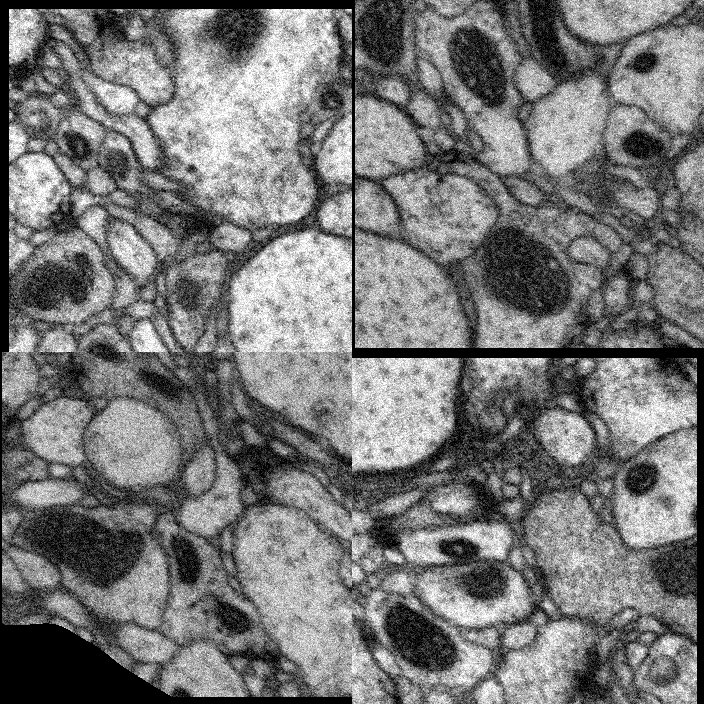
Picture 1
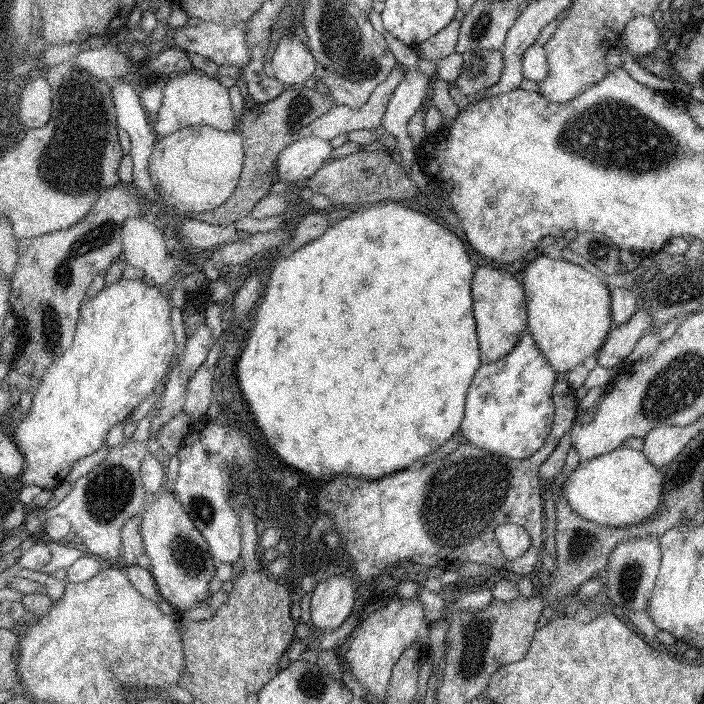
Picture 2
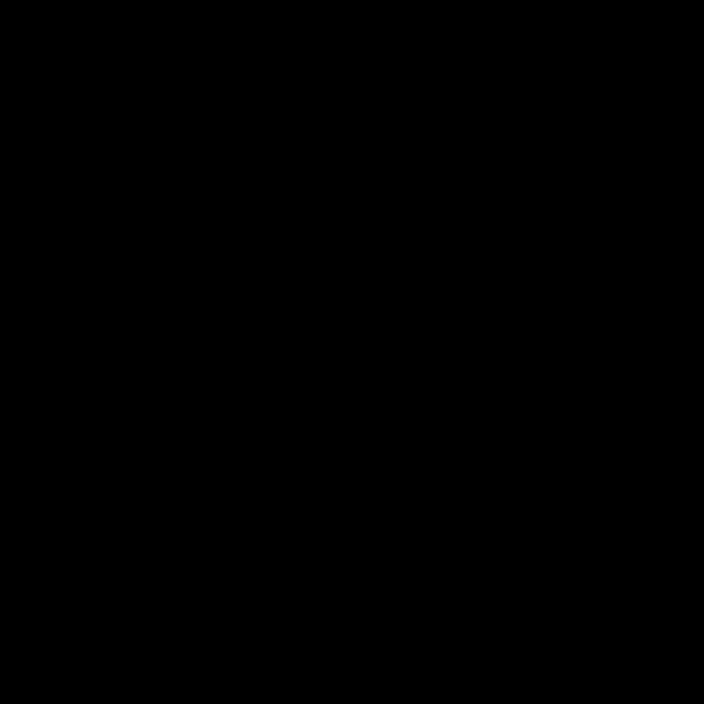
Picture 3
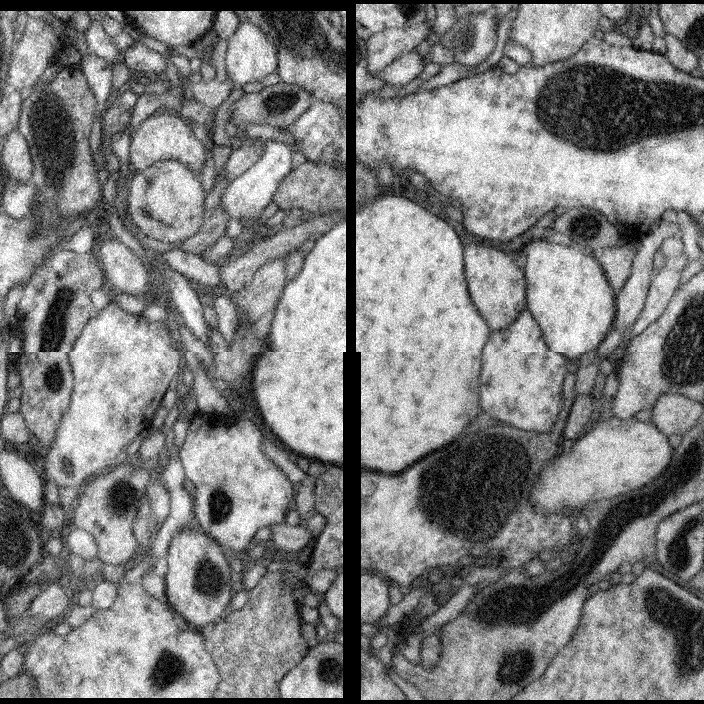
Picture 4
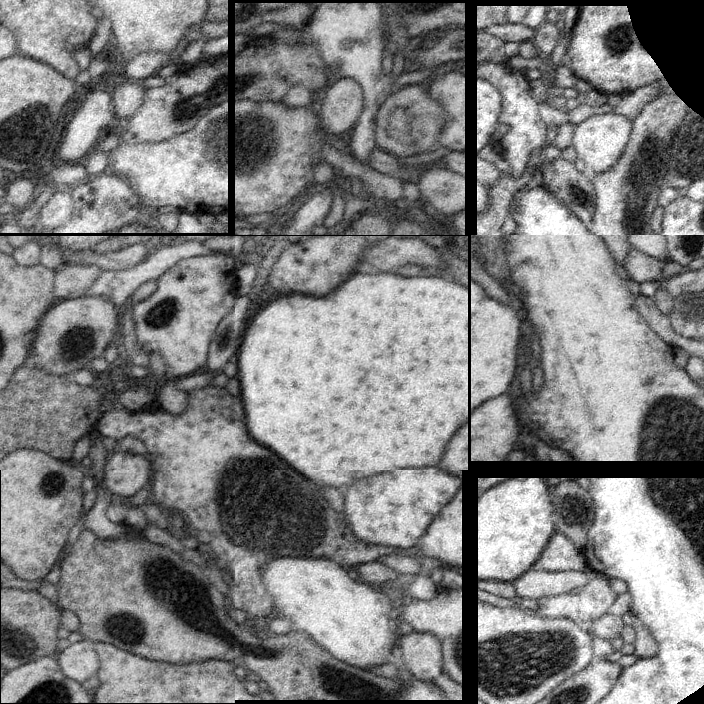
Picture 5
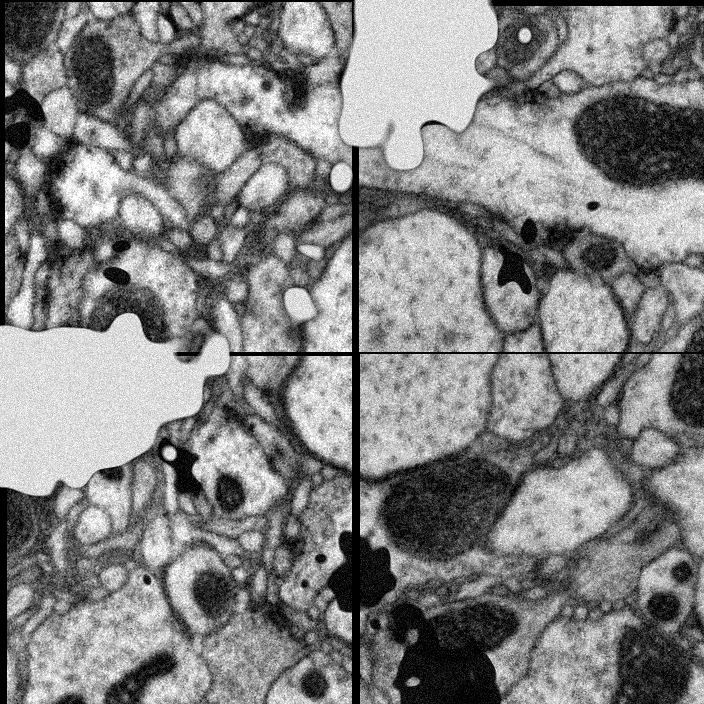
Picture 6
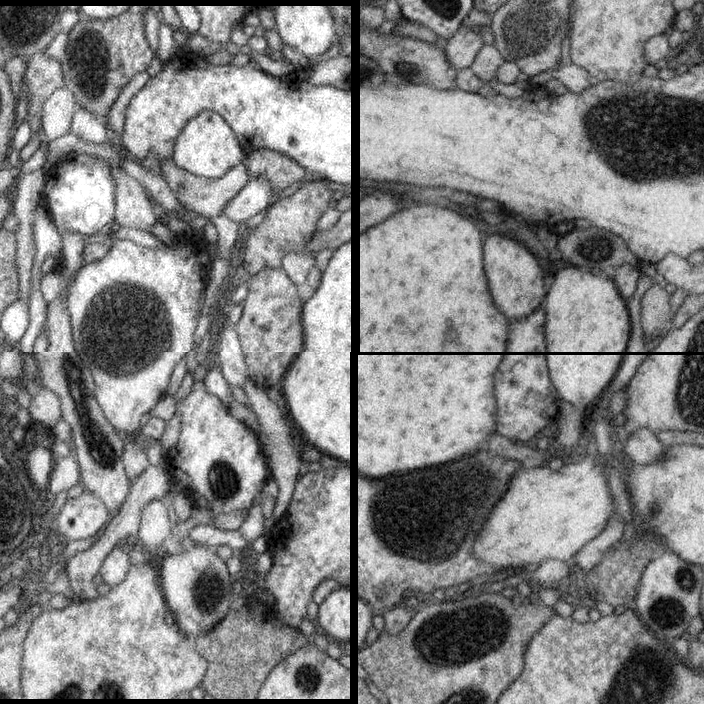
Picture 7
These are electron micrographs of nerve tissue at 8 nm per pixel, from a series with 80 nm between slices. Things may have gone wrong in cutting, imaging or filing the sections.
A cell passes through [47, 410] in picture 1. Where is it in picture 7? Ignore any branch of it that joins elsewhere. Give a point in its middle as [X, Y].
[208, 147]

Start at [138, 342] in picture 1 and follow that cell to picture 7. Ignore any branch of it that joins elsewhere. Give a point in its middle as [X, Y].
[257, 195]

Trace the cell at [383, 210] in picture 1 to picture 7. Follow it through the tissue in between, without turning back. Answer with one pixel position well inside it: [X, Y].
[515, 281]

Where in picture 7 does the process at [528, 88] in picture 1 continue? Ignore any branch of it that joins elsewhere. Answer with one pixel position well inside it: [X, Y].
[643, 447]

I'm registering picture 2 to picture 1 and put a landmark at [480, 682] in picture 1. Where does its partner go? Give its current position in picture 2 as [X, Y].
[85, 558]

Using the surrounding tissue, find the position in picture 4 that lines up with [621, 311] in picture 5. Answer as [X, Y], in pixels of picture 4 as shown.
[442, 100]

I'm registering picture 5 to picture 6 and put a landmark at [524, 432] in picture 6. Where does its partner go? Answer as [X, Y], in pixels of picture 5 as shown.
[365, 529]

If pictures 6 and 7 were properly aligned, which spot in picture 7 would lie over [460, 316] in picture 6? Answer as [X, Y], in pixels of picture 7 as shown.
[460, 309]

